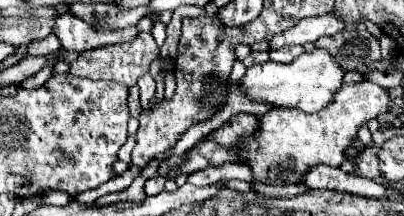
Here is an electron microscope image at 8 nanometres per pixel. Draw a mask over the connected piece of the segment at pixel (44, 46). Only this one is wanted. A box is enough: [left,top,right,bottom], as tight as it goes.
[26,35,60,57]

